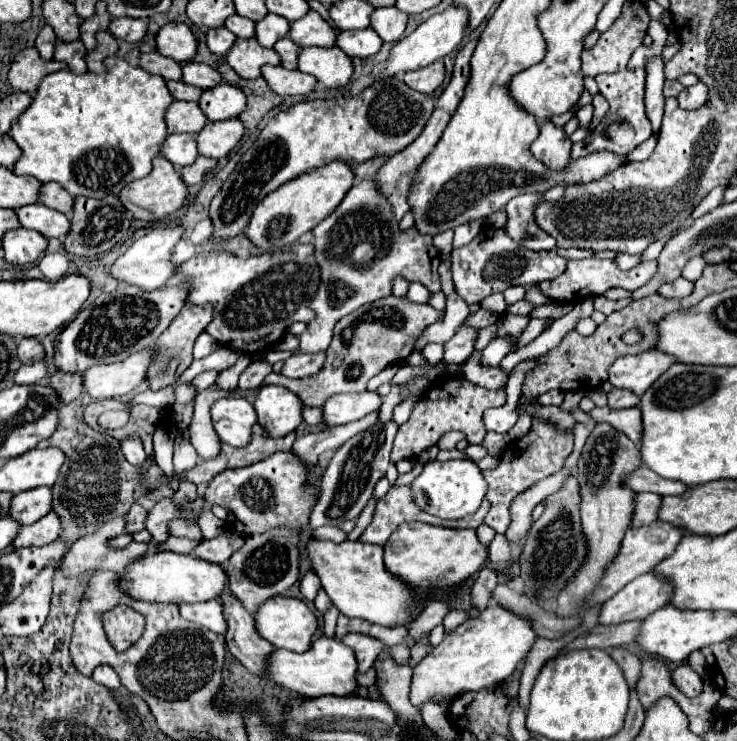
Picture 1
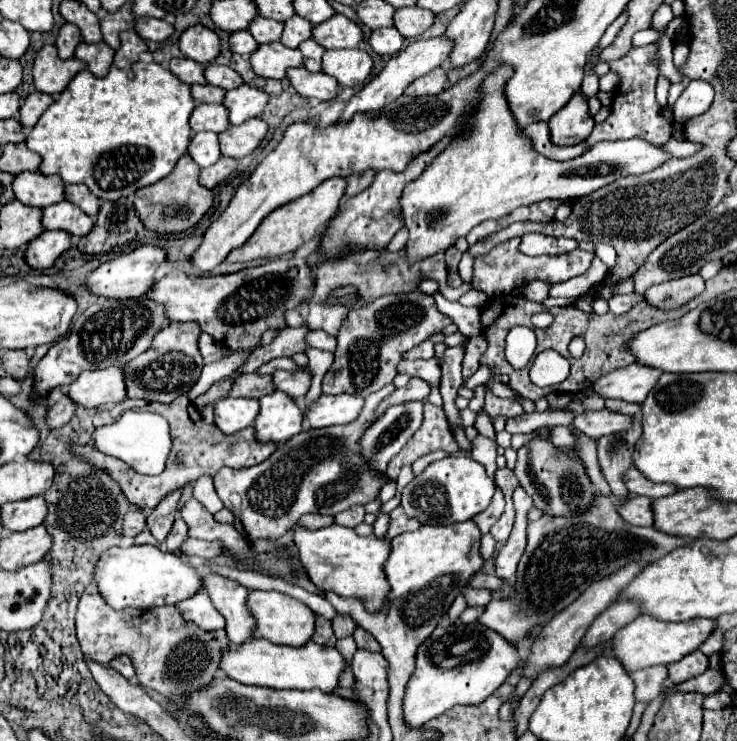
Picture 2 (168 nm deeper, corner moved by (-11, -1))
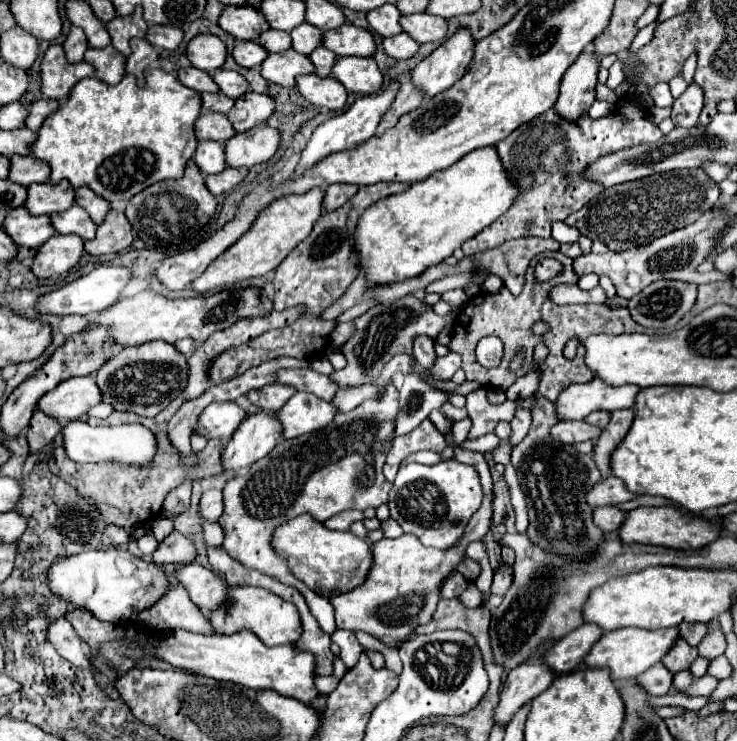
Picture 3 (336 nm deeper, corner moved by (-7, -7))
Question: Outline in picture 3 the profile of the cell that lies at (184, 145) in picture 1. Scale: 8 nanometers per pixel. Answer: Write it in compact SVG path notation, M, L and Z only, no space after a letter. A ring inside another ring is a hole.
M200 141L196 155L194 155L194 161L200 167L200 171L206 175L220 173L228 167L224 147L222 147L222 143L216 143L216 141Z

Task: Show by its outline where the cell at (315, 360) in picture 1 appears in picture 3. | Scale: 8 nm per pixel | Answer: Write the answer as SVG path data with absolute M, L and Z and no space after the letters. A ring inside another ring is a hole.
M272 383L272 385L266 385L262 389L256 389L256 391L248 391L248 401L252 405L256 405L258 409L262 411L268 411L268 413L274 413L278 411L286 401L288 397L292 397L296 393L294 387L288 387L288 385L280 385L280 383Z

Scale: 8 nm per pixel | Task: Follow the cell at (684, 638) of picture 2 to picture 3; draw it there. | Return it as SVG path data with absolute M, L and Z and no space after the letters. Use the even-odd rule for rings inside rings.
M636 627L616 629L616 631L610 631L610 633L604 633L602 639L598 639L596 645L592 645L590 653L584 657L584 665L590 667L590 669L608 667L614 681L634 679L640 673L644 673L648 667L656 665L668 653L668 649L674 645L678 635L680 633L678 633L676 627L670 627L670 629L664 629L664 631L646 631L646 629L636 629Z

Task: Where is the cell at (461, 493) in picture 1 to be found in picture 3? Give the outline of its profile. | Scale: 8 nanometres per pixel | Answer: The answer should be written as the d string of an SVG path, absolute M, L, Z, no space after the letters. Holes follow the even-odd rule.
M456 459L442 461L438 465L408 463L396 473L390 489L390 517L400 523L404 533L416 535L424 545L436 549L454 547L472 517L482 503L482 485L478 473Z

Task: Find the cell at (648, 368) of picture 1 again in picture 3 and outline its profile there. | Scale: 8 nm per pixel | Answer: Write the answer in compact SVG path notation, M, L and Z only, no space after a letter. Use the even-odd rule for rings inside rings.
M592 379L584 385L570 385L566 387L560 397L556 399L556 415L560 421L580 421L592 411L616 411L616 409L628 409L634 407L636 393L640 389L636 385L622 385L622 387L610 387L600 379Z

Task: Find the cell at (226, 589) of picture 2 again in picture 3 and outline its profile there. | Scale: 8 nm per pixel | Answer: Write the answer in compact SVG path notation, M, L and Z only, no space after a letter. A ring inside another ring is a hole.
M186 563L176 571L176 579L188 591L190 599L202 611L214 611L226 601L228 585L210 569L202 567L200 563Z

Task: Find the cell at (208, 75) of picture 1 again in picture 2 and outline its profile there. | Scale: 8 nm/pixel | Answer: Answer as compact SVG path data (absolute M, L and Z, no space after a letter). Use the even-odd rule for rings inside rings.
M210 63L208 67L206 67L206 71L204 71L204 77L206 77L206 81L210 83L210 85L216 85L216 87L222 87L222 89L234 89L236 85L240 85L242 83L242 79L240 79L240 75L234 71L234 69L230 69L230 67L226 67L226 65L218 65L218 63Z

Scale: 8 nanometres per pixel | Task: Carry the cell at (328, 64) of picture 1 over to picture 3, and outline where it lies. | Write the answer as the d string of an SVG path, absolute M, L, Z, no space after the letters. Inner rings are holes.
M338 57L332 77L358 95L372 95L380 91L384 81L374 57Z

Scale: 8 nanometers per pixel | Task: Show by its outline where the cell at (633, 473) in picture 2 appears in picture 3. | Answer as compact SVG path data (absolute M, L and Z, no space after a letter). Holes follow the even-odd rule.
M612 475L608 479L600 479L592 491L588 491L588 505L592 509L604 507L604 505L618 505L624 501L630 501L634 495L624 487L620 479L614 479Z

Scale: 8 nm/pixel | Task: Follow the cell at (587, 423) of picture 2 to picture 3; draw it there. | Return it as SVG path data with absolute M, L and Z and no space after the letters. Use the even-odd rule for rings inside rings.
M560 421L550 429L550 435L564 445L572 445L588 439L596 441L600 435L600 427L592 427L586 421Z

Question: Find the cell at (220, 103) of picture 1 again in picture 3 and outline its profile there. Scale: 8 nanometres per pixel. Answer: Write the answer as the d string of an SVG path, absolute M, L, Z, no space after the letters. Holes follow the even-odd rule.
M248 91L236 99L232 111L228 113L228 119L236 127L236 131L248 131L260 123L266 123L274 113L274 107L276 105L270 95Z

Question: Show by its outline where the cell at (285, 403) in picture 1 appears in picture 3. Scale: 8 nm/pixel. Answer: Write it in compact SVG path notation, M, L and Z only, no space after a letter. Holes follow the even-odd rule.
M256 413L244 419L222 449L224 473L246 469L266 457L282 439L282 427L270 413Z

